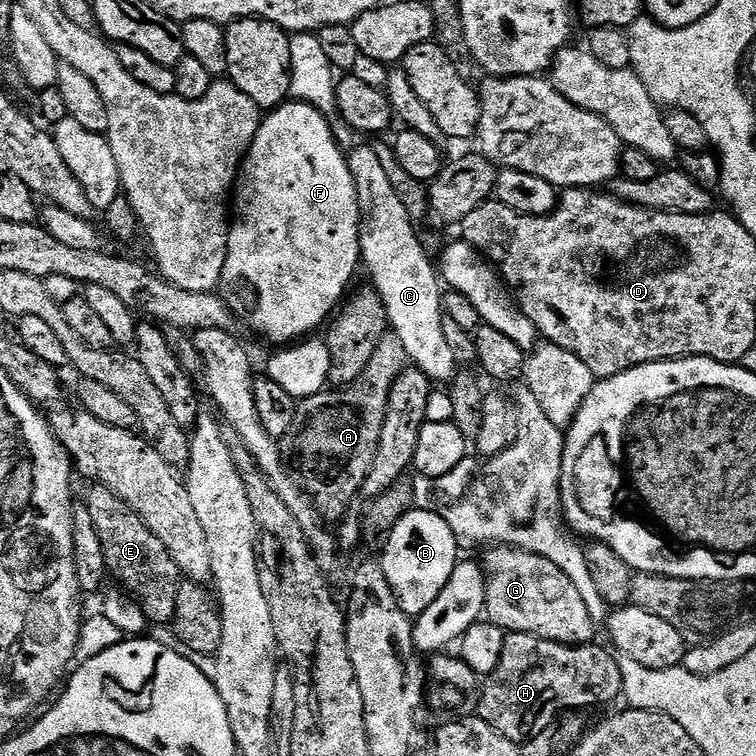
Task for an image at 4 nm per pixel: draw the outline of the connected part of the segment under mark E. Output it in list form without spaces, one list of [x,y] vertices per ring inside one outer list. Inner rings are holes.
[[[93,483],[86,497],[90,510],[90,518],[94,521],[94,530],[102,542],[102,558],[106,558],[108,576],[116,579],[121,589],[139,604],[142,614],[148,619],[149,625],[171,625],[176,619],[176,603],[182,577],[178,566],[174,566],[174,558],[170,558],[170,550],[162,546],[158,538],[108,488]]]

